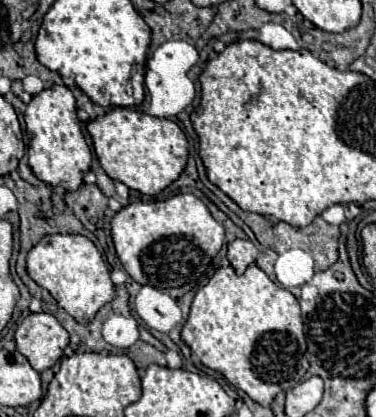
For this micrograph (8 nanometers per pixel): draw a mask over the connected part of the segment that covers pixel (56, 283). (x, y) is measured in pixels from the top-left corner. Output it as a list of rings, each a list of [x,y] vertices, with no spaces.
[[[52,234],[42,238],[42,242],[28,252],[28,274],[46,288],[76,322],[82,324],[92,322],[96,312],[116,296],[110,272],[98,248],[86,236]]]

